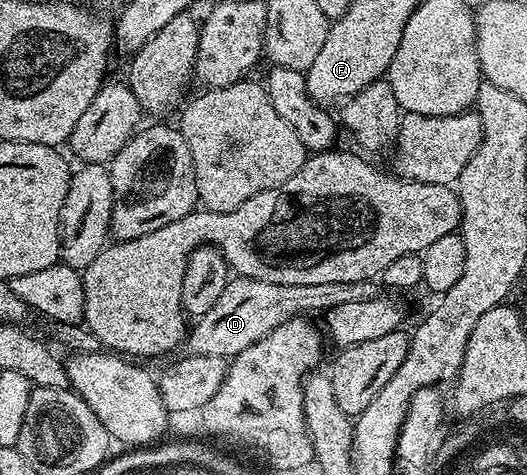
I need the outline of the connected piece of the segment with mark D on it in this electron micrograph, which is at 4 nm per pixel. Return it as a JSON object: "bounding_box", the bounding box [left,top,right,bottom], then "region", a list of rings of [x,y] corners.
{"bounding_box":[187,276,384,357],"region":[[[234,276],[229,279],[226,290],[218,298],[217,305],[199,317],[188,338],[187,351],[191,355],[211,354],[215,357],[237,356],[247,346],[269,336],[282,322],[298,315],[320,313],[342,306],[343,303],[370,302],[384,294],[379,281],[332,282],[317,286],[283,286],[282,283],[250,279],[249,276]]]}

